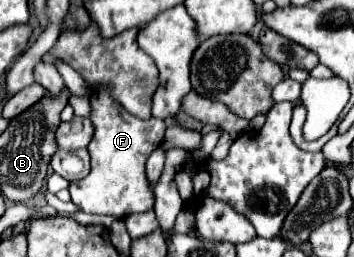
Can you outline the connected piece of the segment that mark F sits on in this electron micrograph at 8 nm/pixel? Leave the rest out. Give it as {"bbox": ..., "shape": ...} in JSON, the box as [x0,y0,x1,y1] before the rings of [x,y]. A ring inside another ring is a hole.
{"bbox":[70,91,164,217],"shape":[[[96,91],[90,97],[92,103],[92,123],[96,127],[92,143],[88,145],[90,153],[90,173],[70,183],[72,203],[76,203],[84,213],[94,215],[116,215],[126,217],[132,213],[144,213],[154,207],[154,191],[146,179],[146,159],[164,139],[164,121],[162,119],[138,119],[116,105],[116,101],[106,91]]]}

